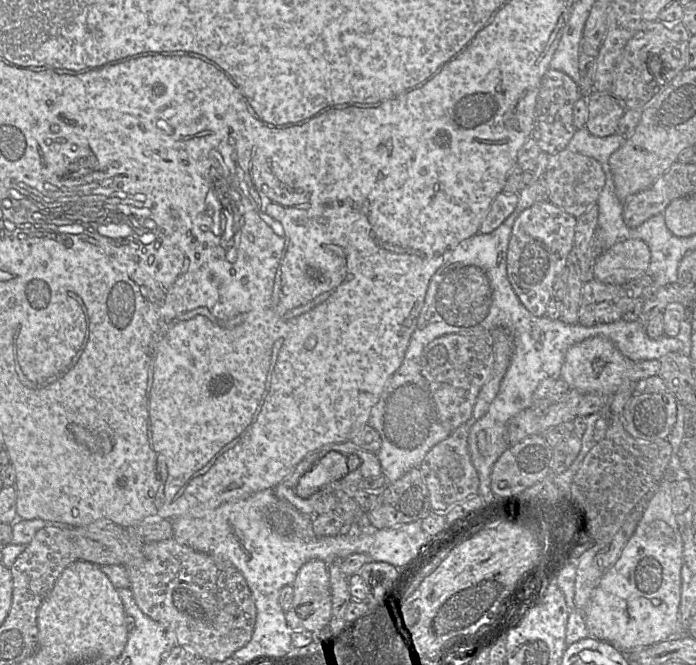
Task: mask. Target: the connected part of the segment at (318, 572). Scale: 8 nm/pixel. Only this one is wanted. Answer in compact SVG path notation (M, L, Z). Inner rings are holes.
M310 560L298 571L292 583L293 602L285 618L293 631L315 632L328 626L331 618L331 590L328 565Z

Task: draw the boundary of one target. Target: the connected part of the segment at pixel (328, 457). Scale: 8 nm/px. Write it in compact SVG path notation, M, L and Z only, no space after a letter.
M337 452L325 454L296 484L297 496L309 498L326 484L338 479L342 474L342 456Z

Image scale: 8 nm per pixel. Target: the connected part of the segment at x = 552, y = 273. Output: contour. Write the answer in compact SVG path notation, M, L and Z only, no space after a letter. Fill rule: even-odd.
M538 200L516 218L507 249L507 275L524 307L534 316L546 316L555 278L564 272L574 246L577 218L547 200Z

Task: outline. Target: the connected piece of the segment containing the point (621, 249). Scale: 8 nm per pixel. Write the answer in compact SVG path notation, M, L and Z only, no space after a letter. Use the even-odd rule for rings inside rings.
M629 239L603 252L593 266L594 280L624 284L647 273L651 253L648 245L639 239Z

